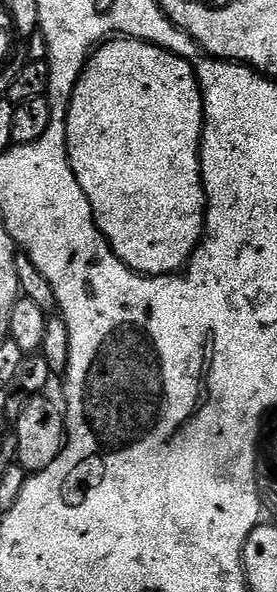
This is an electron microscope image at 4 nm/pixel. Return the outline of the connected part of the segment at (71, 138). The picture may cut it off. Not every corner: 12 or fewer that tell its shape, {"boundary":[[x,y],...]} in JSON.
{"boundary":[[115,36],[66,147],[129,270],[179,273],[206,228],[189,61]]}

